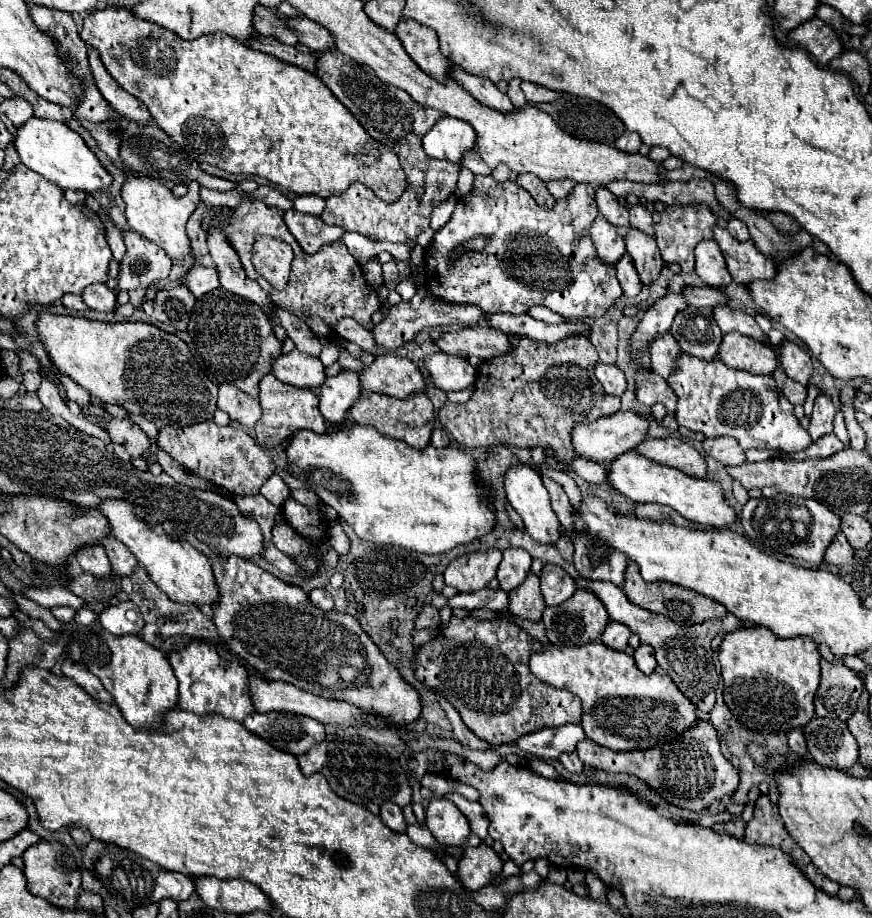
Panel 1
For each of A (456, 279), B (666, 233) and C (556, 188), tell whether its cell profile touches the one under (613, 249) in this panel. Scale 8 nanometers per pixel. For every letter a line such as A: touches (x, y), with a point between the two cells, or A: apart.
A: touches (594, 244)
B: apart
C: apart

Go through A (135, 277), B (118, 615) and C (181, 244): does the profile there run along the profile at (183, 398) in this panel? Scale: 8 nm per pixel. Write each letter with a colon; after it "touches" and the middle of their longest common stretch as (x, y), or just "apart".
A: apart
B: apart
C: apart

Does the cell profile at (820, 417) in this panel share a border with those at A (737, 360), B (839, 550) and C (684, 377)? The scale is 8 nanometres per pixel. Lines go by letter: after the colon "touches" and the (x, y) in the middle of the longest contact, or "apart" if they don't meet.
A: apart
B: apart
C: touches (810, 435)

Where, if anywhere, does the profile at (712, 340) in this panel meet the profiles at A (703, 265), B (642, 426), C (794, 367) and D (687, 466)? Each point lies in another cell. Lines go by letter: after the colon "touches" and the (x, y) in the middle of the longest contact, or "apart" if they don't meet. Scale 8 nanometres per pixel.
A: apart
B: apart
C: apart
D: apart

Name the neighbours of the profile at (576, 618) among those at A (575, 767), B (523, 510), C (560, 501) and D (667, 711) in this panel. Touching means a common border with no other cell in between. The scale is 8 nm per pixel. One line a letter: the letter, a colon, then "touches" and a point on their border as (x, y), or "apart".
A: apart
B: apart
C: apart
D: touches (574, 644)

